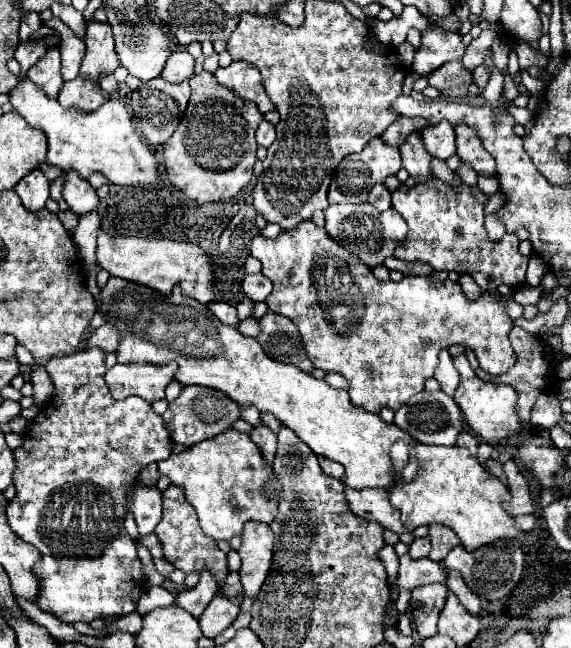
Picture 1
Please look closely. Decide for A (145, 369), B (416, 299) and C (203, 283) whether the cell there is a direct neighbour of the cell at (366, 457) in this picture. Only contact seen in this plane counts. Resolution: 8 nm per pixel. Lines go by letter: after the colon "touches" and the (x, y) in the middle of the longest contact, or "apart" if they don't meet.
A: touches (154, 363)
B: touches (360, 406)
C: touches (165, 294)

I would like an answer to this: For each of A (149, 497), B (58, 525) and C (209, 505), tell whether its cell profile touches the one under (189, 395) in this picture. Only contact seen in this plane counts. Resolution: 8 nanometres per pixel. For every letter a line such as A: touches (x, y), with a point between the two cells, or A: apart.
A: apart
B: touches (167, 429)
C: touches (210, 437)

